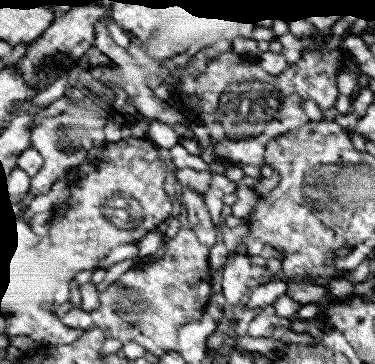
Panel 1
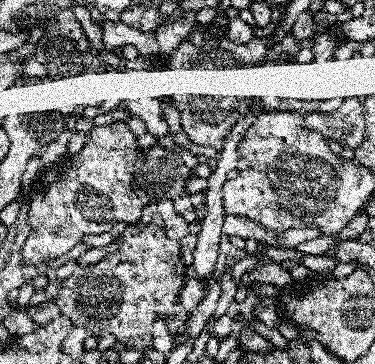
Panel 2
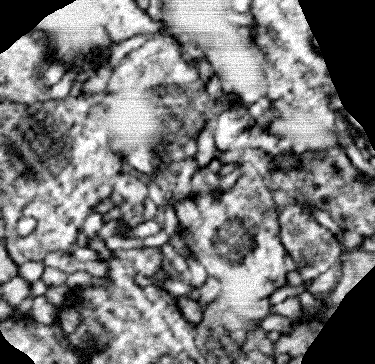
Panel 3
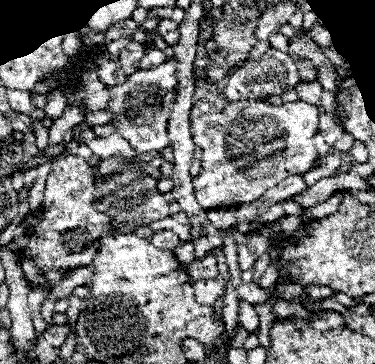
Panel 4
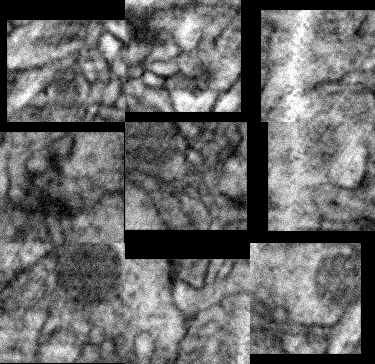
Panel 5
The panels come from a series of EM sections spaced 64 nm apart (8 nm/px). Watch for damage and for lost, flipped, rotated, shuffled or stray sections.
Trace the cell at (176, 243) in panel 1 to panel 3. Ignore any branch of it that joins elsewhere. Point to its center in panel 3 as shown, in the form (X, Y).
(51, 162)

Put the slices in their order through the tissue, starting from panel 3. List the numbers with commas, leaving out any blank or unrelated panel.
3, 5, 4, 2, 1

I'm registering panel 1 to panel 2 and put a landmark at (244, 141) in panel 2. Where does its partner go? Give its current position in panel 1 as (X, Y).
(274, 155)

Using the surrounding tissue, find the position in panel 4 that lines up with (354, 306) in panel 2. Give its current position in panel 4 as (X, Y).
(355, 235)

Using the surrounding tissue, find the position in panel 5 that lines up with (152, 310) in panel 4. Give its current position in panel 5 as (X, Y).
(126, 289)

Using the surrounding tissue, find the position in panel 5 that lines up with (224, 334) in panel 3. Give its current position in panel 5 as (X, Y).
(369, 214)

